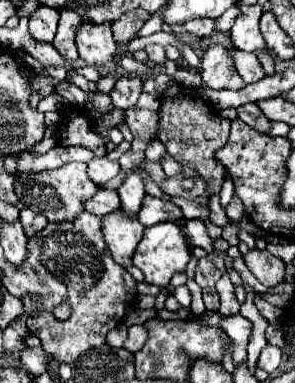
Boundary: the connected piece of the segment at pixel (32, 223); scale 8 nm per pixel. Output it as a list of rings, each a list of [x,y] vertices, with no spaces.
[[[28,207],[20,211],[20,223],[22,223],[22,227],[24,227],[24,231],[26,231],[28,237],[36,235],[38,231],[42,231],[42,229],[48,225],[48,221],[44,219],[44,215],[34,213],[34,211],[28,209]]]

